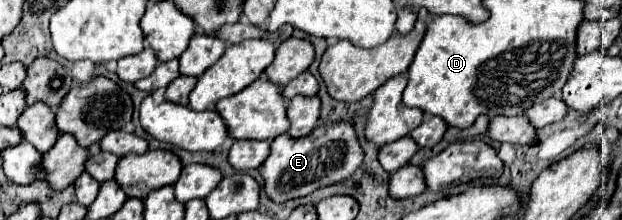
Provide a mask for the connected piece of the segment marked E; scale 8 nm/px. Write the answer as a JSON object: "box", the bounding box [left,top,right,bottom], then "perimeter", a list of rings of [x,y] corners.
{"box":[262,121,364,203],"perimeter":[[[352,121],[320,123],[310,135],[292,141],[286,133],[270,143],[270,155],[262,163],[266,193],[276,203],[286,203],[296,197],[314,193],[316,189],[340,183],[360,169],[364,163],[364,149],[358,143]]]}

